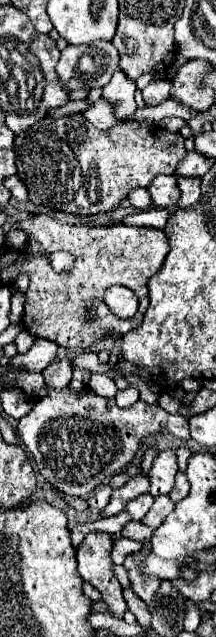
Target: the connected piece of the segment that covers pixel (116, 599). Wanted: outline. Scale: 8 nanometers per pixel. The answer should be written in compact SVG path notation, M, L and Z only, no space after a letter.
M88 533L78 547L76 559L80 577L100 591L102 601L108 607L106 613L122 619L128 607L122 597L122 585L112 573L112 545L114 543L108 533Z

